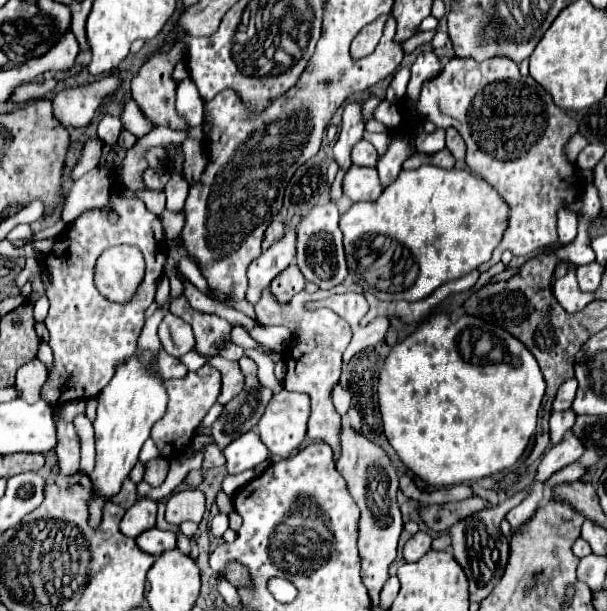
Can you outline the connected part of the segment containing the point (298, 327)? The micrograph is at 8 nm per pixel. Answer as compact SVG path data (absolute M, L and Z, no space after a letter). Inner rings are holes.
M269 288L261 292L259 302L255 304L255 314L261 326L287 326L291 330L293 342L289 344L287 352L293 358L295 366L287 366L287 378L283 386L287 390L295 392L305 392L311 398L311 418L309 418L309 430L307 436L311 440L323 440L331 444L335 458L339 454L339 414L333 406L331 392L333 386L339 382L341 376L341 354L345 352L347 344L351 342L351 326L337 316L329 308L321 308L315 312L307 312L303 308L305 300L313 300L309 292L299 292L295 294L289 302L277 302L277 298L271 294Z

